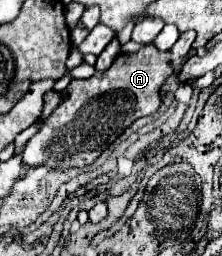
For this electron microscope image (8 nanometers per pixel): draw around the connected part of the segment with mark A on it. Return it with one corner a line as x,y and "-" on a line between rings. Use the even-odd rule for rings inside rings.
147,18
133,30
133,42
141,44
141,50
135,54
119,54
107,72
95,72
87,80
71,80
65,94
67,98
53,110
53,114
45,120
41,130
25,144
23,164
25,166
41,166
49,164
55,168
83,168
93,164
93,160
109,146
109,142
119,136
125,128
129,128
141,116
153,116
161,106
161,86
173,76
179,66
185,62
191,44
195,40
195,32
183,32
171,50
161,52
155,48
155,38
161,32
163,22
157,18
-
71,126
71,140
61,140
67,136
67,128
-
53,152
63,156
53,158

